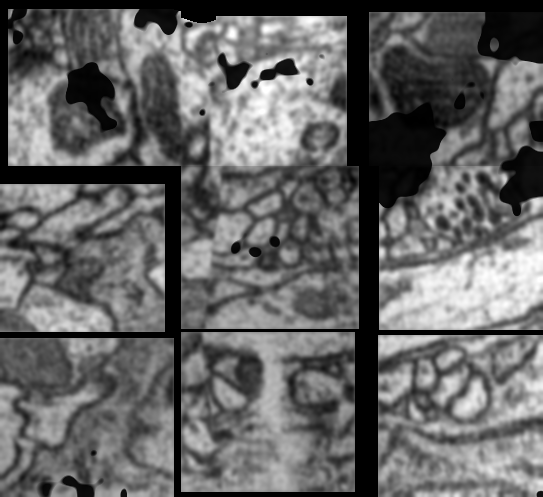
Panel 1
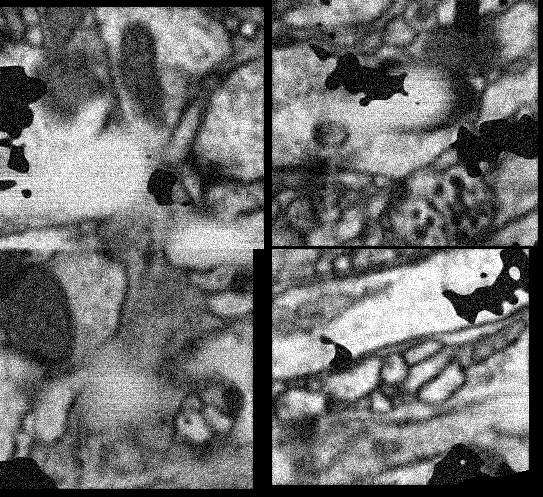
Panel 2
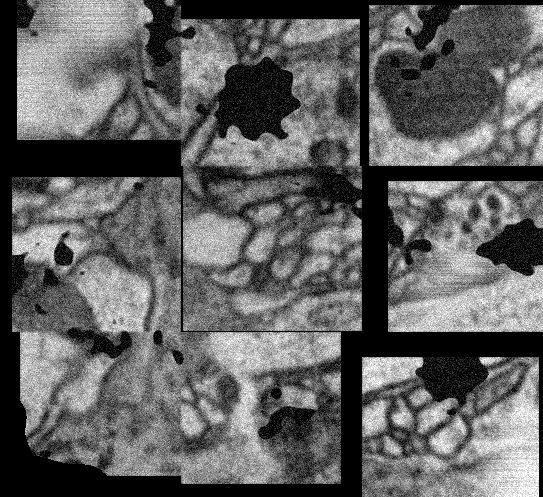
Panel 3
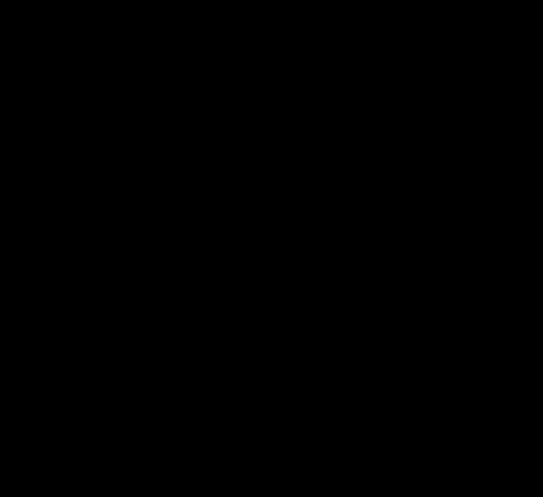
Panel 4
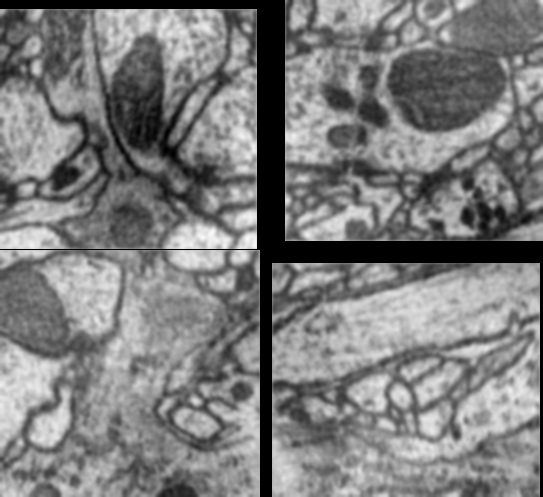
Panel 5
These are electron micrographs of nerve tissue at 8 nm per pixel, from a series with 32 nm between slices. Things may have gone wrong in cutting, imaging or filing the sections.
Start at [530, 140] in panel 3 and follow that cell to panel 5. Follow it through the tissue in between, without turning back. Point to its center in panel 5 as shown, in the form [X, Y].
[540, 111]

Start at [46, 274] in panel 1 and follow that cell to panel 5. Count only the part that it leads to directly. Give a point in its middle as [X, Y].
[23, 212]

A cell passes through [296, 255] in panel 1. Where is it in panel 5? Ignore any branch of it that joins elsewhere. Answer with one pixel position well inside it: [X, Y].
[277, 278]

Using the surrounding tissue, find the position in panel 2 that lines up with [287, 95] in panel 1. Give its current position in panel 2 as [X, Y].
[303, 88]

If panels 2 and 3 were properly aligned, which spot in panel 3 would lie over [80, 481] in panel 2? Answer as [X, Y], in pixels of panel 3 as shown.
[111, 450]

